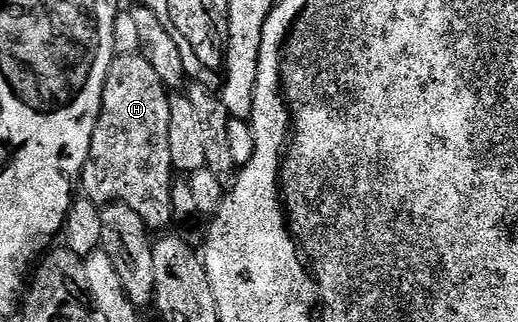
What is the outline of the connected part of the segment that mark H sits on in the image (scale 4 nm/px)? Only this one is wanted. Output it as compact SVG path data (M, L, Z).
M141 53L115 54L106 74L102 108L80 176L80 191L85 198L99 205L128 205L154 233L169 228L174 218L172 189L176 172L168 149L169 104L168 89Z

